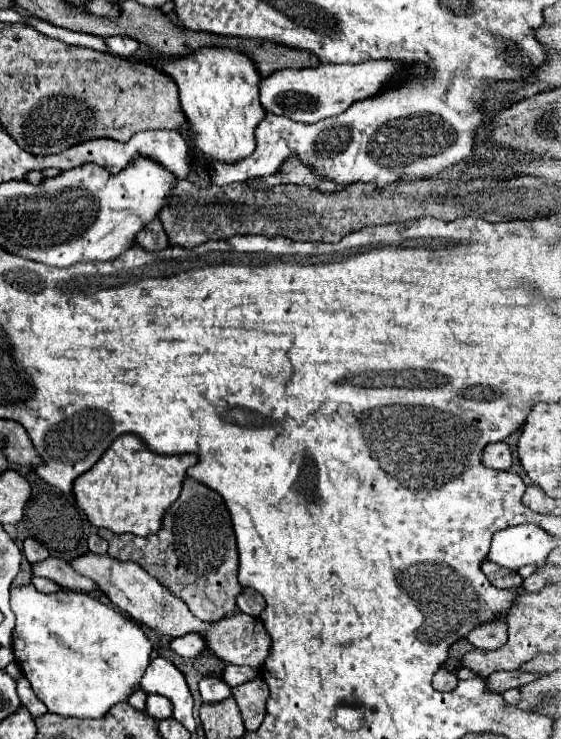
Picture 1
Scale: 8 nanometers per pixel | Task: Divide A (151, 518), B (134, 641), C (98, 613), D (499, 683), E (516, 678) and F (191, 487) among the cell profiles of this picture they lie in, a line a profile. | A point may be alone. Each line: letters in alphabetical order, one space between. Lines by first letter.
A
B C
D E
F

